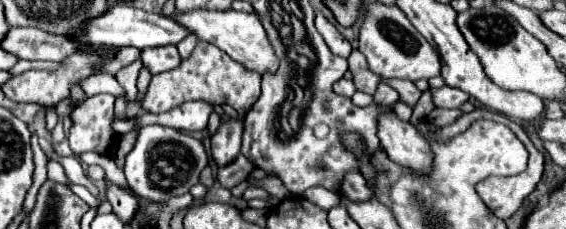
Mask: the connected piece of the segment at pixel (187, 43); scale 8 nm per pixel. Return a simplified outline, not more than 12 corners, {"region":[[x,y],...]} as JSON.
{"region":[[195,34],[185,36],[179,42],[181,58],[187,58],[197,44]]}

